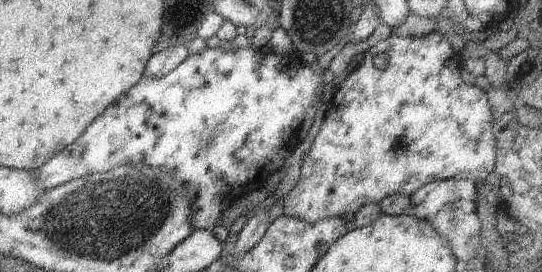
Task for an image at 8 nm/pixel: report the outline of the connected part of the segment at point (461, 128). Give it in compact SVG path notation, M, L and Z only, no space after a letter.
M418 31L403 37L392 35L387 40L381 40L381 42L369 47L363 64L348 74L345 80L339 84L339 88L333 96L331 110L325 112L323 123L315 129L317 130L317 138L315 138L313 146L309 148L309 156L301 166L301 178L299 178L295 188L281 197L284 202L283 205L281 204L284 207L283 215L293 216L313 224L325 218L343 216L345 212L355 215L359 208L370 203L379 203L387 196L405 194L405 196L411 197L419 191L419 188L437 180L465 179L473 180L475 183L485 180L491 172L495 171L497 157L497 142L492 130L493 112L491 112L491 106L487 100L487 93L475 85L463 82L460 74L462 60L460 53L456 53L452 49L447 36L443 36L439 31L431 32L427 36L421 35Z

